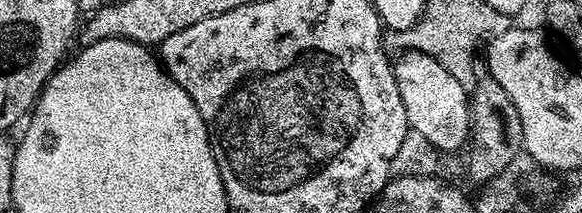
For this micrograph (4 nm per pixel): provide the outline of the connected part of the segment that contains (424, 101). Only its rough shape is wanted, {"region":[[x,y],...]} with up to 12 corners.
{"region":[[404,49],[393,69],[408,127],[440,152],[471,137],[465,82]]}

